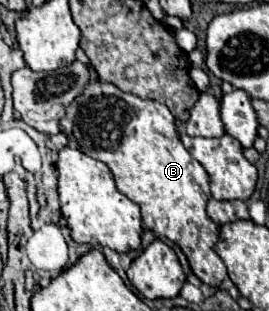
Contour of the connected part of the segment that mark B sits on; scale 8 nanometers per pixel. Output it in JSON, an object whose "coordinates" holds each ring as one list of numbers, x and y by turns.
{"coordinates":[[90,81,66,107,60,129,66,133,70,147,108,165,118,191,138,203,146,229,178,243,194,275,206,285,220,287,228,273,214,251,220,229,206,215,206,203,212,197,210,179,180,143,174,115,164,103,140,99,112,83]]}

